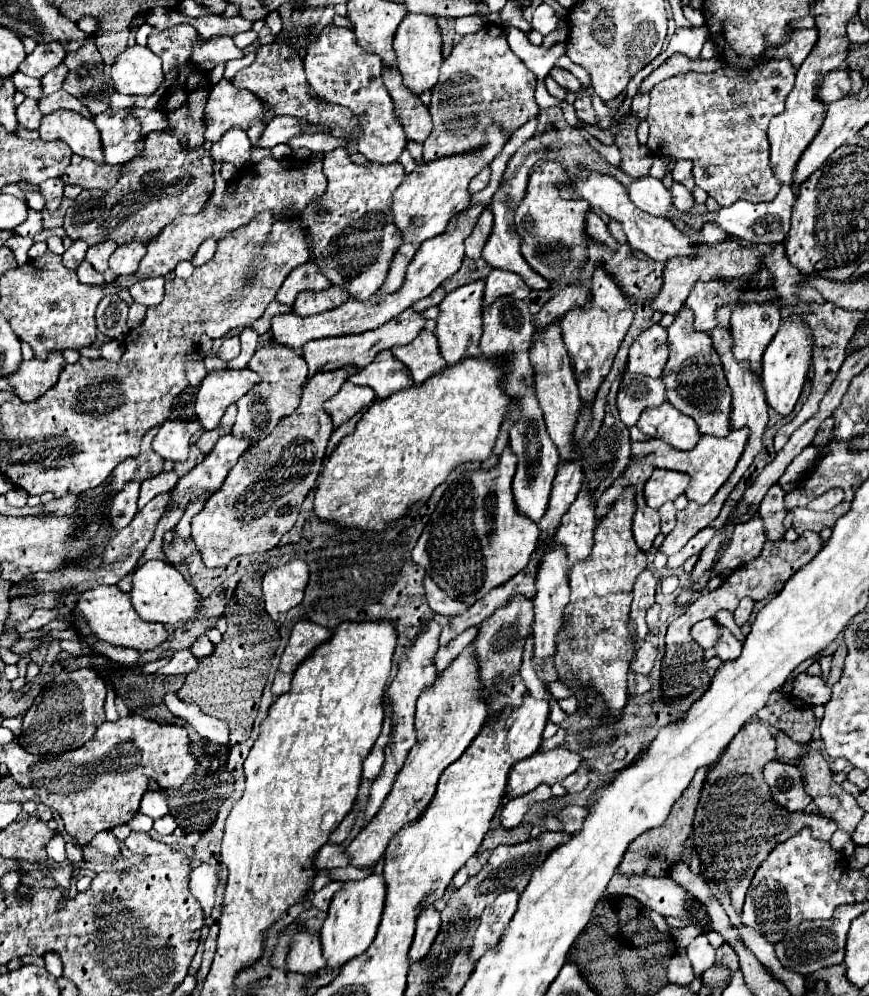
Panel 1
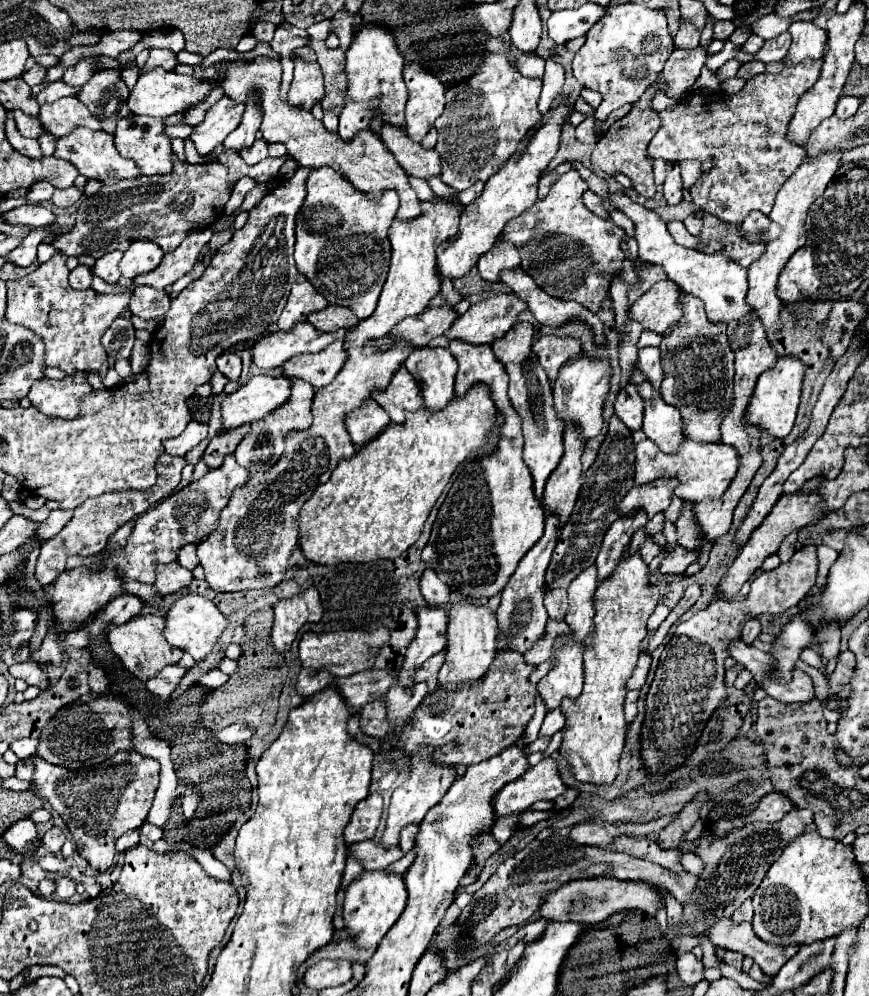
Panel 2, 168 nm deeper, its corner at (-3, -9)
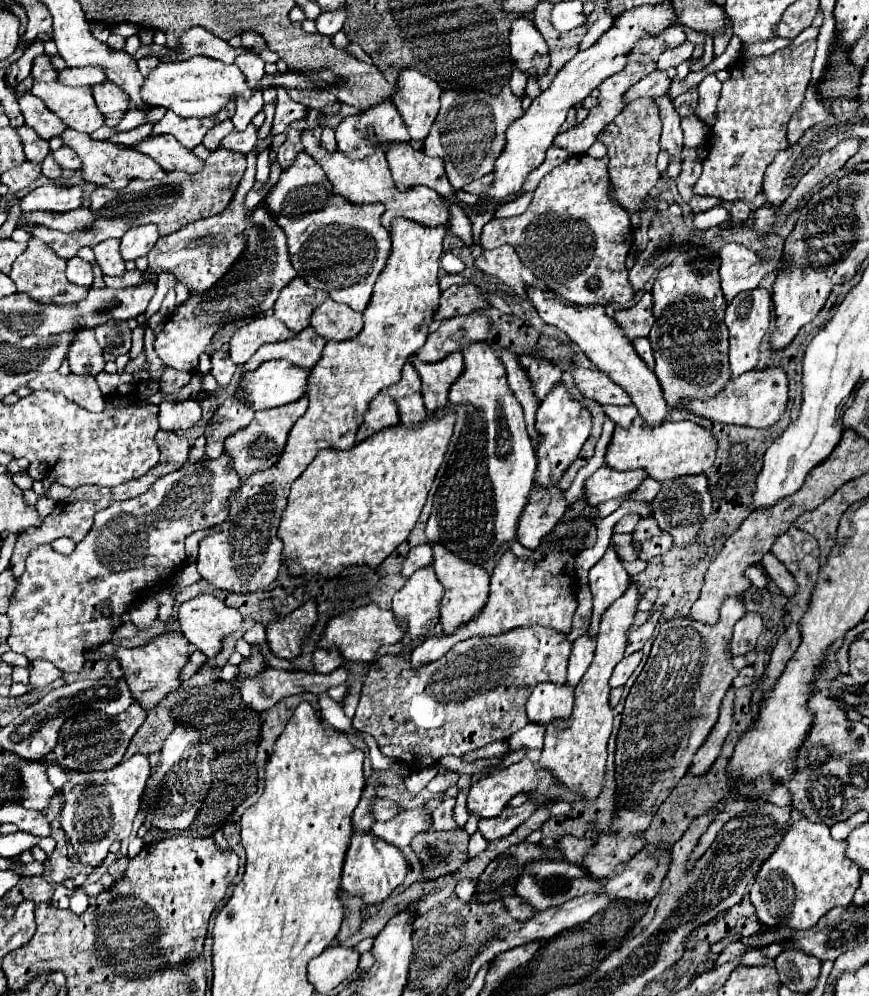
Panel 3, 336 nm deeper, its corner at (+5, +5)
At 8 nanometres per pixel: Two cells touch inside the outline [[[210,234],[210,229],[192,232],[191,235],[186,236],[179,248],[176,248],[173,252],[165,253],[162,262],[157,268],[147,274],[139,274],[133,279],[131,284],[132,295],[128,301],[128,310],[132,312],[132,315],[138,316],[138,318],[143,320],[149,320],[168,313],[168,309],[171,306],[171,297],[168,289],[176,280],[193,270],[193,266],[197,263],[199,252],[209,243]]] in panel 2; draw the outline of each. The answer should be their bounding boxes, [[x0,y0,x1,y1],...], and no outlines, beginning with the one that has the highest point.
[[131,229,210,290],[128,285,171,320]]

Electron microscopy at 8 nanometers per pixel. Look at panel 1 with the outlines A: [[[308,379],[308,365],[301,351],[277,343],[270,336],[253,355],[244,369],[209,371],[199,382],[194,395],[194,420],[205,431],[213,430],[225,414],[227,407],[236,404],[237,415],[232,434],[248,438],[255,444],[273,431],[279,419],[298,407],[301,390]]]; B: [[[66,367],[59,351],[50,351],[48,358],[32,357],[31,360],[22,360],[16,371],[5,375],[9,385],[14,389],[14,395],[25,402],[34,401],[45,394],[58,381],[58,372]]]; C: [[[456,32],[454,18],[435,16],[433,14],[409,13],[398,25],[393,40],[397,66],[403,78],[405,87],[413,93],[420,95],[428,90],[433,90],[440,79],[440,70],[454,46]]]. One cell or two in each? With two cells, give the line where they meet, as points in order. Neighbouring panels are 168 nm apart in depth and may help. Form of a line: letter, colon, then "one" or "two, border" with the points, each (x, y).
A: two, border (247, 368), (250, 368), (258, 375), (259, 381), (243, 394), (236, 403)
B: one
C: two, border (438, 16), (437, 23), (441, 34), (443, 58)

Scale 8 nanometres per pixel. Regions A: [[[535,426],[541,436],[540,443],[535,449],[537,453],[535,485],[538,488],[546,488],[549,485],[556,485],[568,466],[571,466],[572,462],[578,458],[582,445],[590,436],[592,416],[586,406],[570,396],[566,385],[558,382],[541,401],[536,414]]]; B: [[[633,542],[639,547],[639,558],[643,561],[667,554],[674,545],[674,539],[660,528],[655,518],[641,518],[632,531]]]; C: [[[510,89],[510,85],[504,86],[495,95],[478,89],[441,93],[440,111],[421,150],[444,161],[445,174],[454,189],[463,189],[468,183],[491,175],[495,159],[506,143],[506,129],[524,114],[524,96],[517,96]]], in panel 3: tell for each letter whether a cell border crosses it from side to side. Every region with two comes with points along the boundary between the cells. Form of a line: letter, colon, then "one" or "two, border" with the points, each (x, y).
A: one
B: one
C: one

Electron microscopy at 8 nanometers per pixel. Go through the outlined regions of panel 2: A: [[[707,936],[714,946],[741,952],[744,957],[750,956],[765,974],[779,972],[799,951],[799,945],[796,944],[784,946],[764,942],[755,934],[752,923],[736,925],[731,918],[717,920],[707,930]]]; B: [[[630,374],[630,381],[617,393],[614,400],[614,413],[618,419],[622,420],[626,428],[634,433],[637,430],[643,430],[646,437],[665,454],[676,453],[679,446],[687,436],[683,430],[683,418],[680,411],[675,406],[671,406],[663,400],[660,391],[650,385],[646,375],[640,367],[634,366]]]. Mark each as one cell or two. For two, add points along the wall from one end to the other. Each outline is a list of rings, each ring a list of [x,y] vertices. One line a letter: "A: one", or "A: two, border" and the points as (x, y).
A: one
B: two, border (629, 382), (636, 387), (636, 391), (643, 402), (642, 429)

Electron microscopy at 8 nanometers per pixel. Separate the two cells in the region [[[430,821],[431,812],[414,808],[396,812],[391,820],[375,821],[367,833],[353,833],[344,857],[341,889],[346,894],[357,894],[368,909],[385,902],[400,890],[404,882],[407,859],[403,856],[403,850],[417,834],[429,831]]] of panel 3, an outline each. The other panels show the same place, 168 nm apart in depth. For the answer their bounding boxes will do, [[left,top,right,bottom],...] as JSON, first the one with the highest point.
[[368,808,431,851],[341,833,407,908]]

